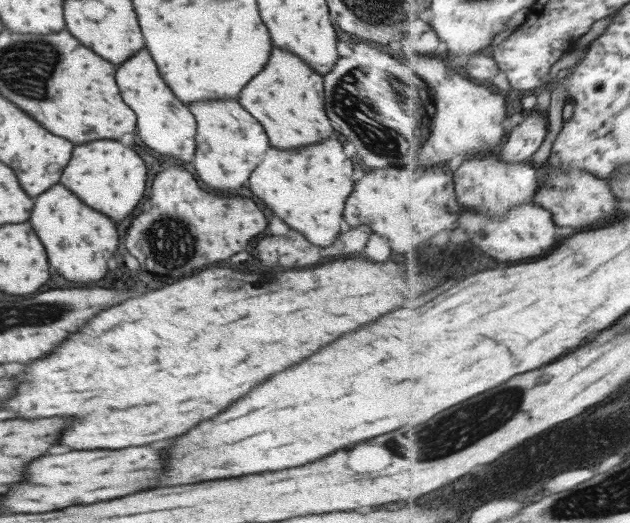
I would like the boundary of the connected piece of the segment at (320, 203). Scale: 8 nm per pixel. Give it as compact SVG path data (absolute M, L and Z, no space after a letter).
M334 139L300 147L296 151L278 151L270 147L262 163L250 173L250 193L268 207L282 223L298 231L306 241L328 247L340 233L344 199L352 191L352 163L344 157L342 145Z

